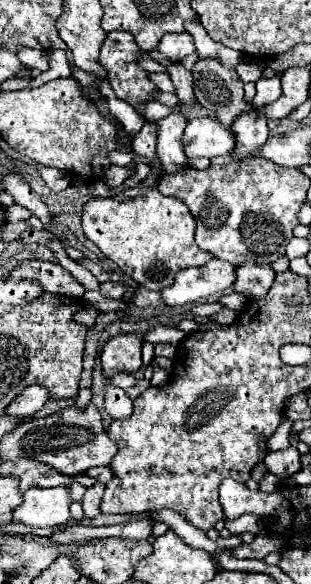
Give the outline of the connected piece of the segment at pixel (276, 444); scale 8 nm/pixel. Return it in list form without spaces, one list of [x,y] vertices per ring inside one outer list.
[[[285,420],[285,422],[279,424],[279,428],[277,428],[275,434],[273,434],[271,440],[267,442],[269,452],[283,450],[290,446],[289,433],[292,425],[292,420]]]

